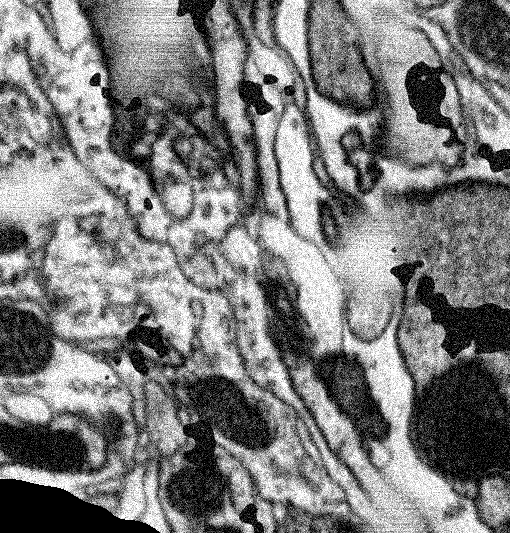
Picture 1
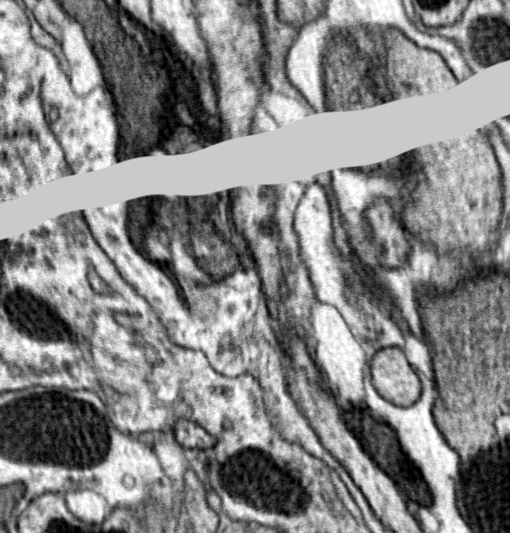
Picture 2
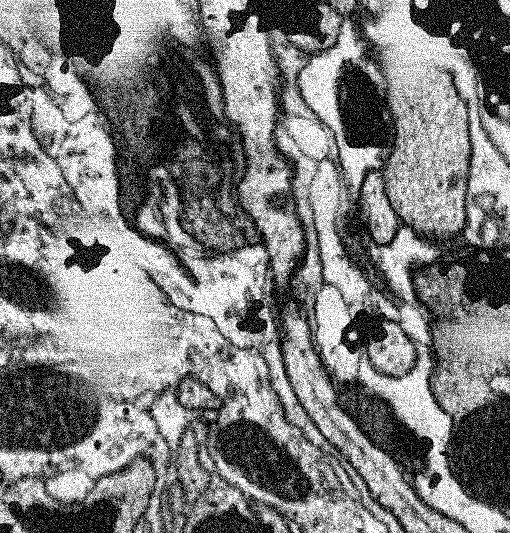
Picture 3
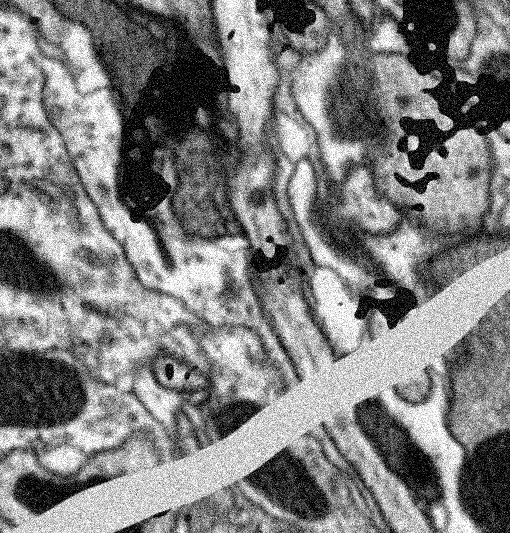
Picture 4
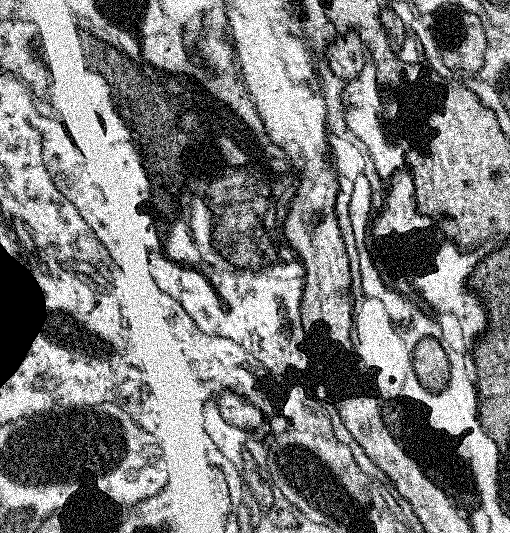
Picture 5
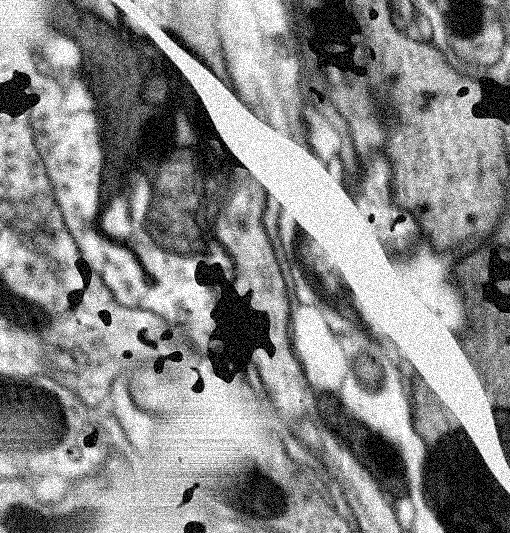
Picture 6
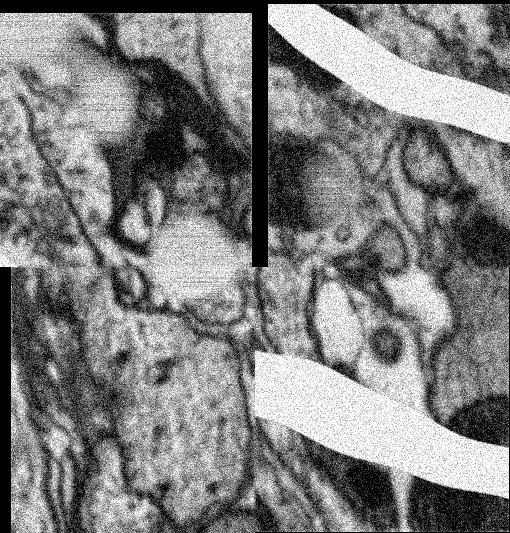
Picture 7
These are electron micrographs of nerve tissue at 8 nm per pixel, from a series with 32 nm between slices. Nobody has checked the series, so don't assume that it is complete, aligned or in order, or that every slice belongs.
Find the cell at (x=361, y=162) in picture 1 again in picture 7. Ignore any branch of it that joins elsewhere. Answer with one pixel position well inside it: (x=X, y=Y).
(x=116, y=522)

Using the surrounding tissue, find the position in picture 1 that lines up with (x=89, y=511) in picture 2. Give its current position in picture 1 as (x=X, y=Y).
(x=34, y=413)

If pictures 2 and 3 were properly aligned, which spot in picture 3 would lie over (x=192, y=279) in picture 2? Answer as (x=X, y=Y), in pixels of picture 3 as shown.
(x=193, y=251)

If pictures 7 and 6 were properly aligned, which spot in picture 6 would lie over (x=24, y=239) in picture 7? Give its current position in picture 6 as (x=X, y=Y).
(x=7, y=233)

